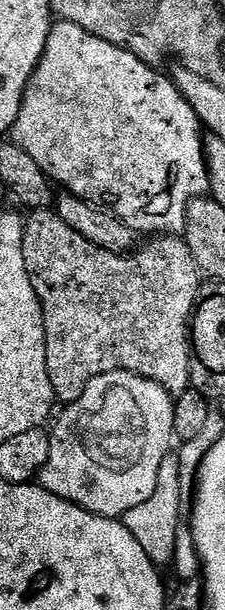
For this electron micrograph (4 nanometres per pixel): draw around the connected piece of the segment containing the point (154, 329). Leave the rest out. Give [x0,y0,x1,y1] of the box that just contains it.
[23,210,201,406]

